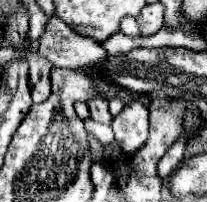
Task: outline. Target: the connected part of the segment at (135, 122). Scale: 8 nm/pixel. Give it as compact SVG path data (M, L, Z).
M130 103L114 117L112 129L126 155L138 151L148 139L148 109L142 103Z

